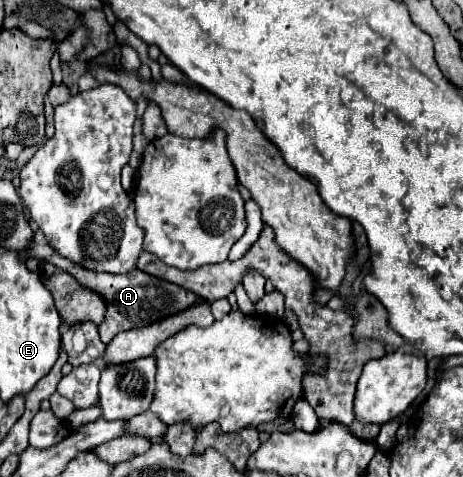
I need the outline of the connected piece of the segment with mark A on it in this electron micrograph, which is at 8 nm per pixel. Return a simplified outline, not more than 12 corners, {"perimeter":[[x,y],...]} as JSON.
{"perimeter":[[40,229],[28,257],[74,273],[106,299],[98,327],[110,343],[190,307],[198,295],[140,269],[94,275],[66,263]]}

